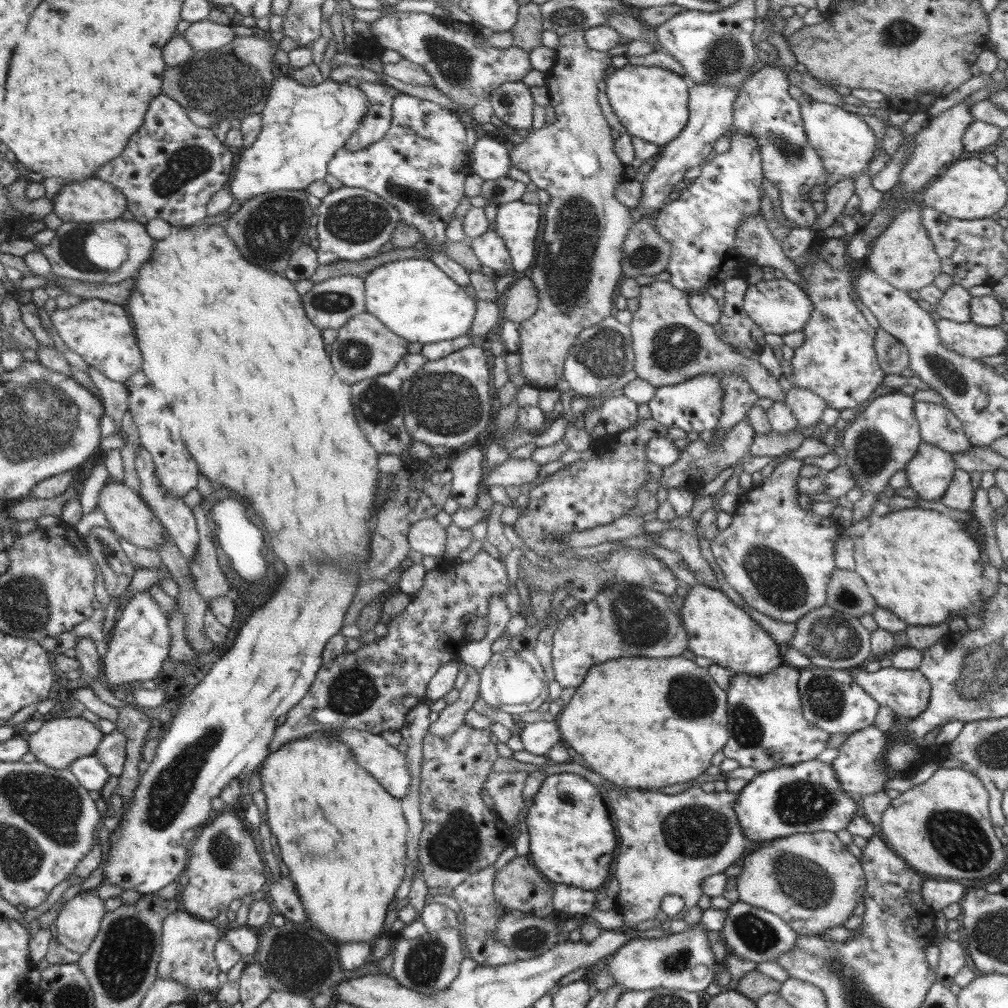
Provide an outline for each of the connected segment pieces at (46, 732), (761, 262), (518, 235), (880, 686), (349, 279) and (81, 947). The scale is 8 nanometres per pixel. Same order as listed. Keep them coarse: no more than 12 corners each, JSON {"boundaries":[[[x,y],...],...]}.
{"boundaries":[[[82,716],[46,717],[28,752],[55,769],[94,755],[103,734]],[[762,214],[736,232],[740,256],[778,268],[792,282],[800,269],[784,255]],[[499,204],[495,231],[524,272],[535,260],[540,208]],[[848,670],[897,717],[926,710],[930,681],[918,670]],[[352,274],[301,295],[316,328],[338,330],[367,311],[364,280]],[[96,892],[66,901],[55,938],[82,955],[98,935],[107,908]]]}

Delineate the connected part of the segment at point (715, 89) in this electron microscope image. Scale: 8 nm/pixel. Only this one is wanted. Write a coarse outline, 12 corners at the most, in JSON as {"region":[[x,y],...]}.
{"region":[[689,87],[689,120],[640,177],[638,217],[729,136],[738,87]]}

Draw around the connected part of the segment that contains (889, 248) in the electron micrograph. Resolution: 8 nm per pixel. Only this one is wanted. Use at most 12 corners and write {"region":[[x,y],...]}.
{"region":[[919,197],[876,237],[870,270],[901,291],[941,273]]}

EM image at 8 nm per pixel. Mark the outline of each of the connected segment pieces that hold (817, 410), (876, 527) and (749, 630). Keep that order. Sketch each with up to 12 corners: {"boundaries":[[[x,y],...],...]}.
{"boundaries":[[[806,388],[786,393],[786,406],[802,428],[816,425],[827,407]],[[918,507],[874,515],[854,571],[909,625],[977,603],[965,523]],[[712,587],[679,612],[688,648],[735,674],[783,664],[779,646]]]}

